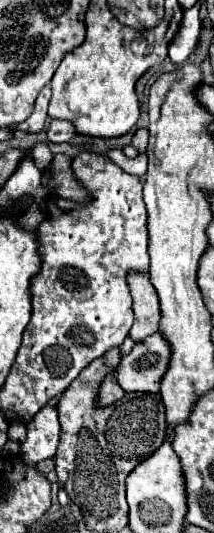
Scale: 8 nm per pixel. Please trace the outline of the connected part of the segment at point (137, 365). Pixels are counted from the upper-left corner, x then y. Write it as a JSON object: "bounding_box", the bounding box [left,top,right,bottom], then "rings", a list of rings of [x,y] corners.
{"bounding_box":[116,332,168,392],"rings":[[[156,332],[122,356],[116,368],[116,382],[124,392],[158,392],[166,368],[168,344]]]}

